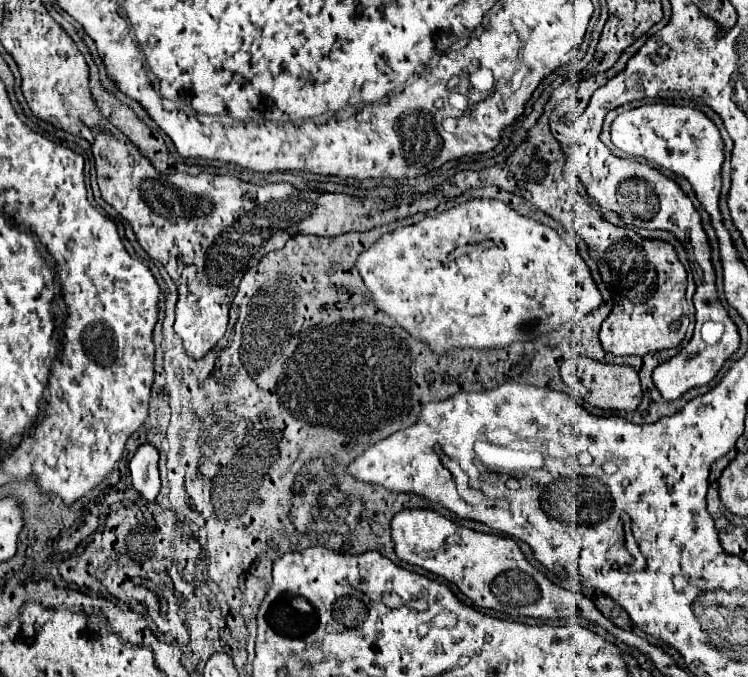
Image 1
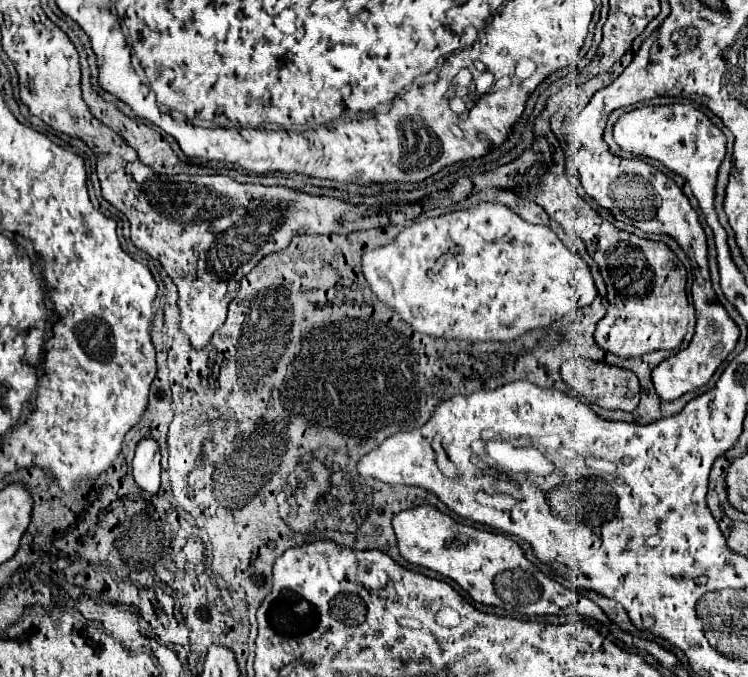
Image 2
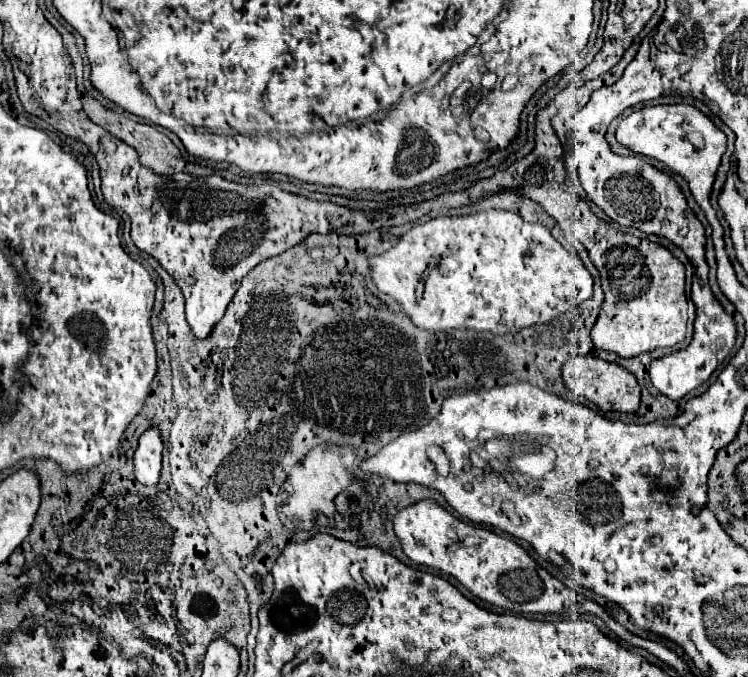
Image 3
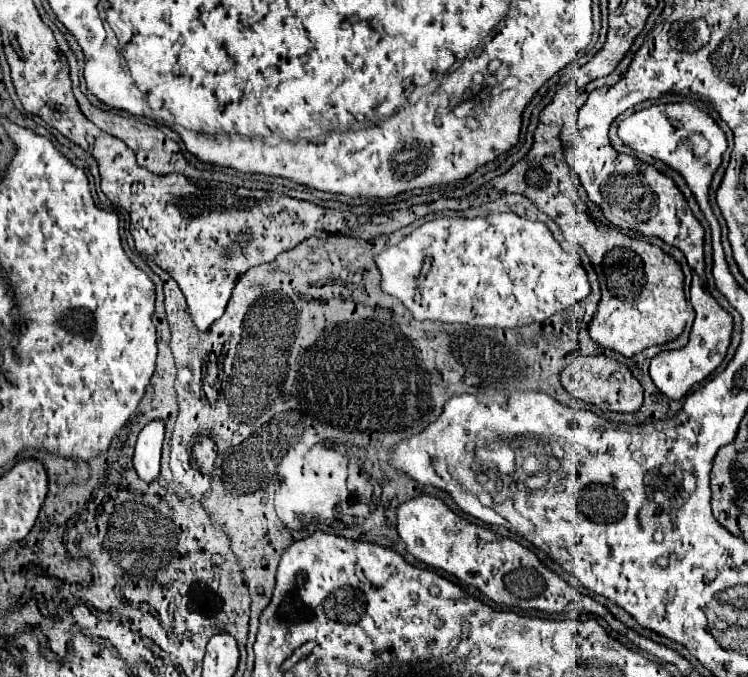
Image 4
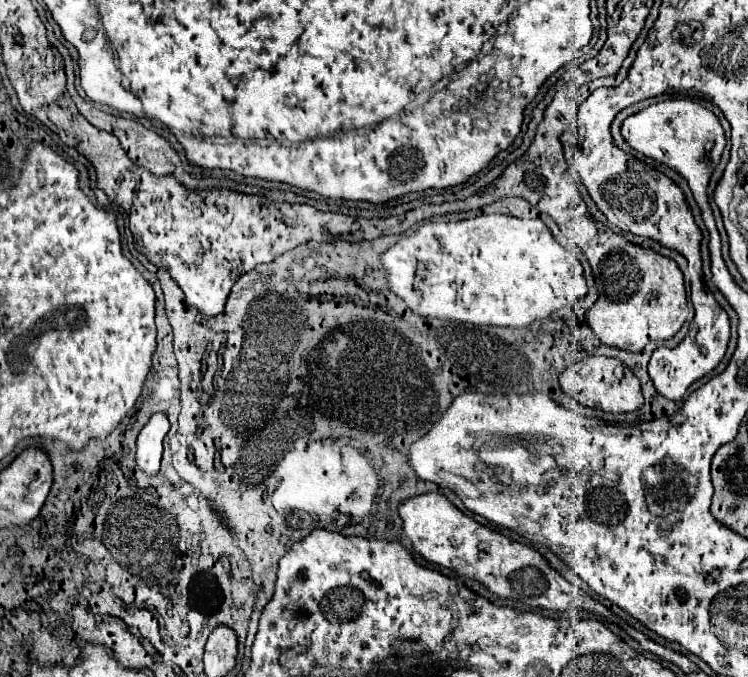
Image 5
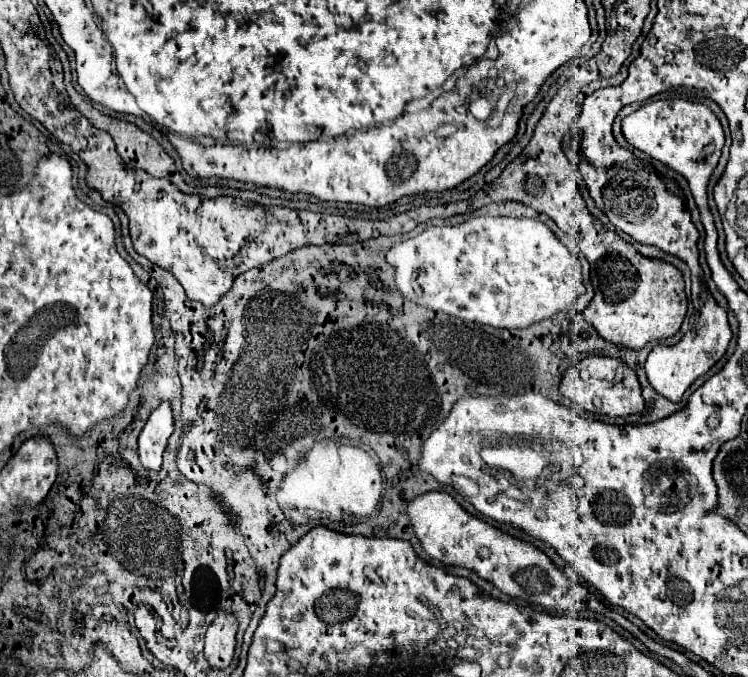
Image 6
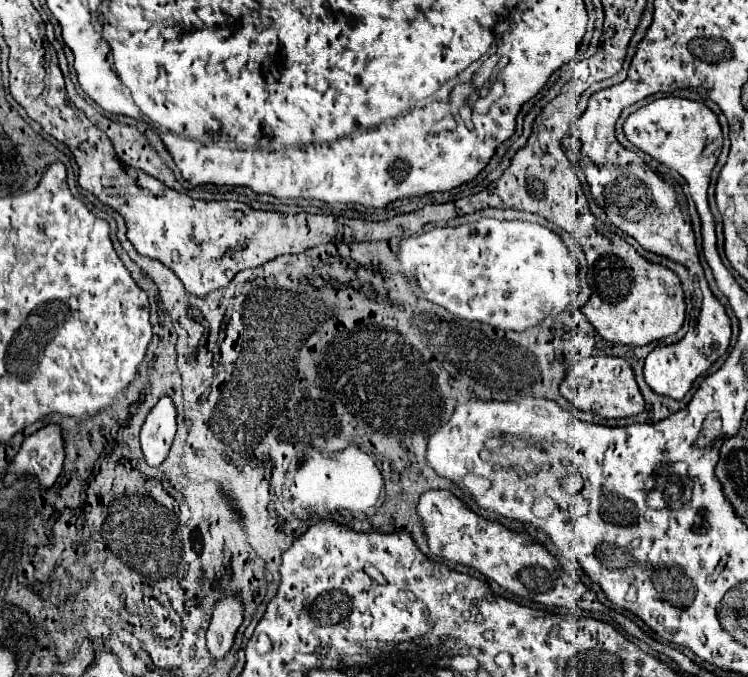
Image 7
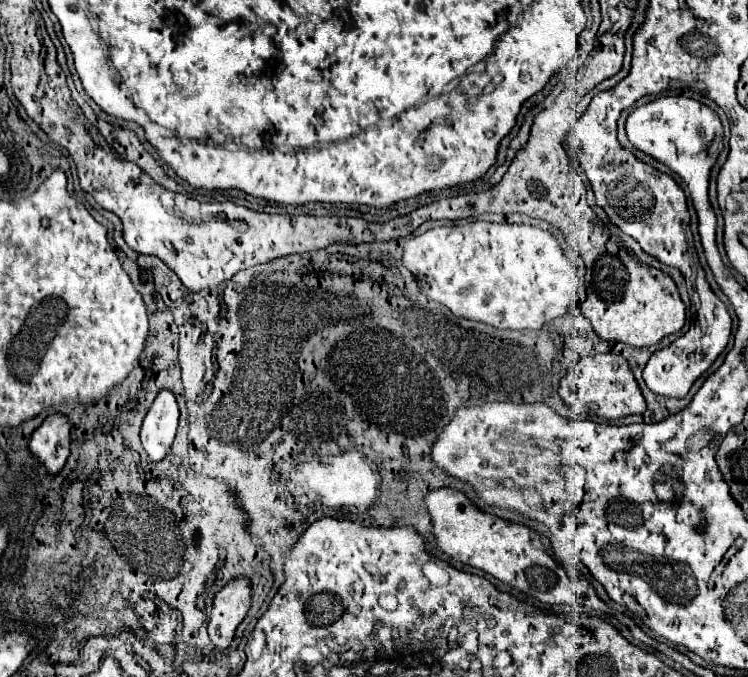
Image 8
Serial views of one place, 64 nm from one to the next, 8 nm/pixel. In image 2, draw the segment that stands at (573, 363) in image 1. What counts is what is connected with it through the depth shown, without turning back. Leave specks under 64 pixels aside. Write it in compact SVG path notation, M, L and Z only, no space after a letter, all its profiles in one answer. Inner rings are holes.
M574 358L562 364L562 378L564 382L574 388L578 394L586 396L592 404L606 408L606 410L624 410L632 412L636 410L640 402L640 384L634 372L618 368L618 366L608 366L604 362L594 362L586 358Z

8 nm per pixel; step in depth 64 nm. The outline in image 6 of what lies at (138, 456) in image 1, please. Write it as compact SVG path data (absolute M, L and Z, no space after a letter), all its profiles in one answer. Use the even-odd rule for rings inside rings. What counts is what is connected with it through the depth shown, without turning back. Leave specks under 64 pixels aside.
M162 402L148 418L146 426L138 436L138 456L144 468L160 470L162 454L166 450L166 442L174 432L172 408L168 402Z

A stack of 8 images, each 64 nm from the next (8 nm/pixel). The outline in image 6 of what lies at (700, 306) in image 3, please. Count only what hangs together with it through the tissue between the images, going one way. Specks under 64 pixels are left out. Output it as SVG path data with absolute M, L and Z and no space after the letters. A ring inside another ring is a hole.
M694 278L691 285L691 300L697 312L698 324L694 326L694 330L684 334L684 338L676 346L660 346L660 344L654 346L654 350L650 352L646 366L644 366L646 376L648 376L650 384L654 386L654 390L672 402L680 402L680 398L684 396L688 386L696 378L704 376L724 356L728 342L732 338L732 332L730 332L730 326L726 320L726 310L720 308L710 294L702 305L700 305L699 298L699 279Z

